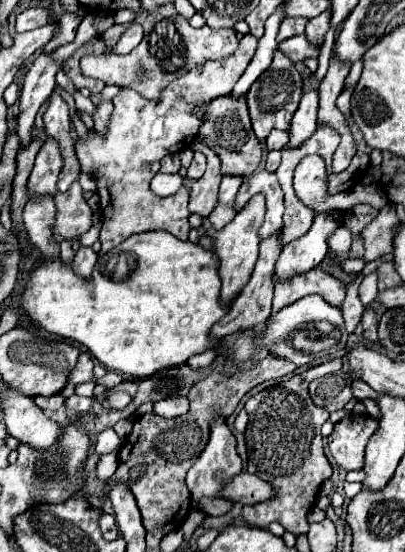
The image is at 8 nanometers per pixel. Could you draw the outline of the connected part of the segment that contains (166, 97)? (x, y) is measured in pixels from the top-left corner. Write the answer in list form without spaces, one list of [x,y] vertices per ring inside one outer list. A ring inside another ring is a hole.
[[[245,35],[239,41],[239,47],[233,55],[221,59],[221,61],[205,61],[205,65],[195,65],[185,77],[179,77],[171,81],[157,101],[149,101],[141,97],[135,89],[123,87],[115,99],[113,99],[113,113],[109,121],[109,135],[101,137],[95,129],[87,133],[87,139],[79,139],[75,143],[77,159],[81,163],[81,169],[85,173],[91,173],[97,181],[97,195],[99,195],[99,207],[103,217],[103,229],[99,241],[103,243],[103,249],[99,255],[105,255],[115,245],[123,243],[129,235],[141,233],[141,231],[155,231],[165,229],[179,237],[181,241],[187,241],[189,235],[189,209],[188,202],[190,192],[182,187],[175,195],[159,197],[149,189],[151,183],[151,163],[161,161],[165,155],[179,153],[197,137],[201,119],[195,117],[193,109],[197,105],[209,103],[217,97],[229,95],[233,91],[233,85],[239,81],[241,73],[247,69],[249,61],[255,55],[257,37]]]

